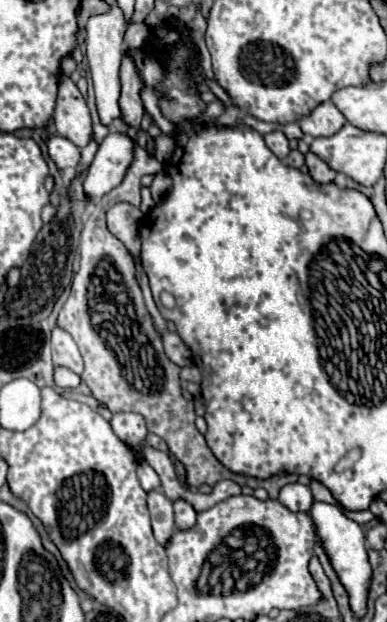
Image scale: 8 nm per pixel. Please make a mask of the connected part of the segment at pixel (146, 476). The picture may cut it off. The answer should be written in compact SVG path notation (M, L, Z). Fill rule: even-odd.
M144 461L138 463L138 479L140 479L140 485L144 491L152 491L152 489L160 487L160 479L158 479L156 471Z

